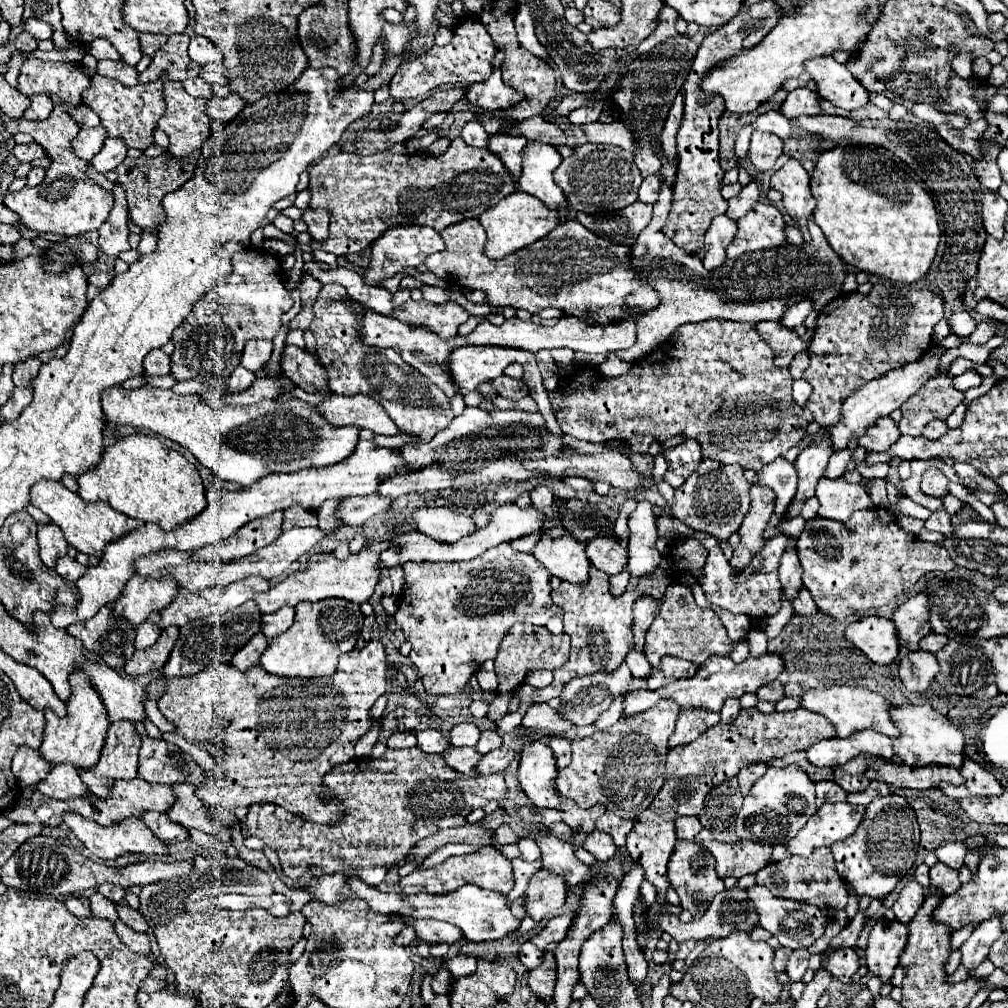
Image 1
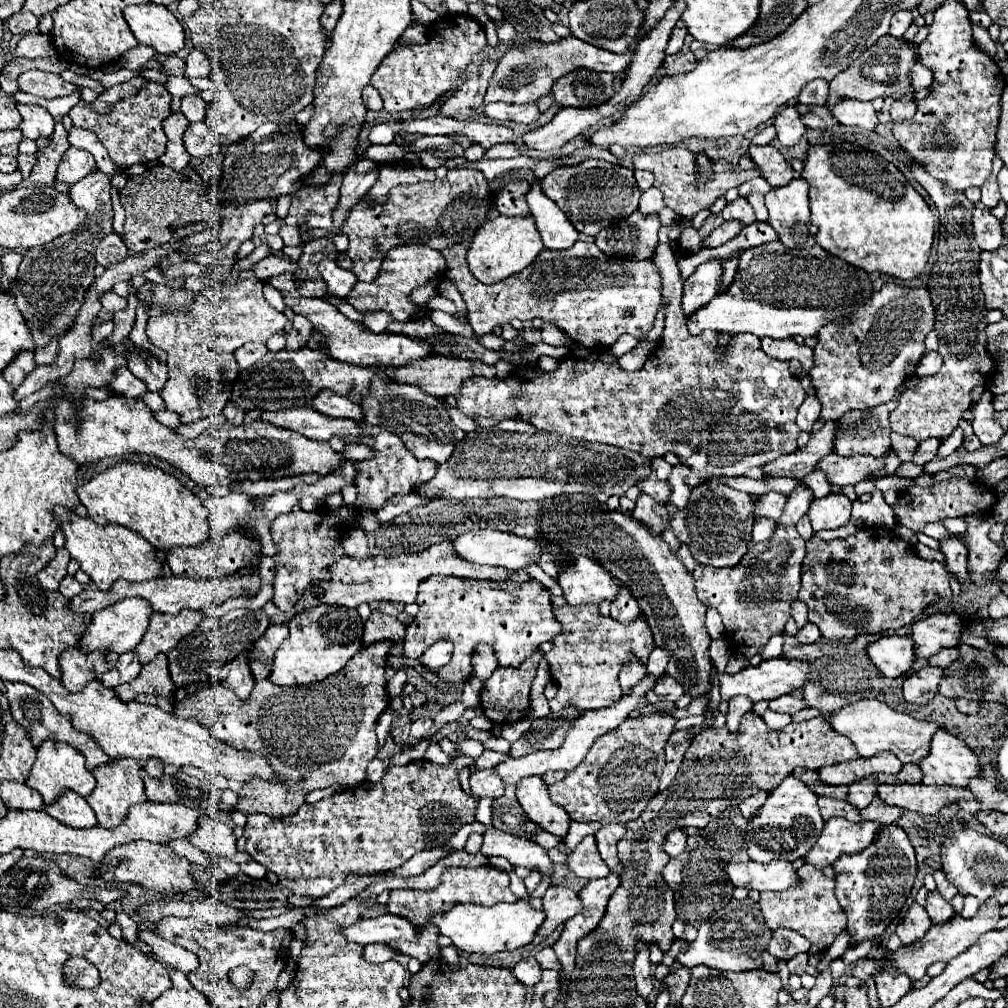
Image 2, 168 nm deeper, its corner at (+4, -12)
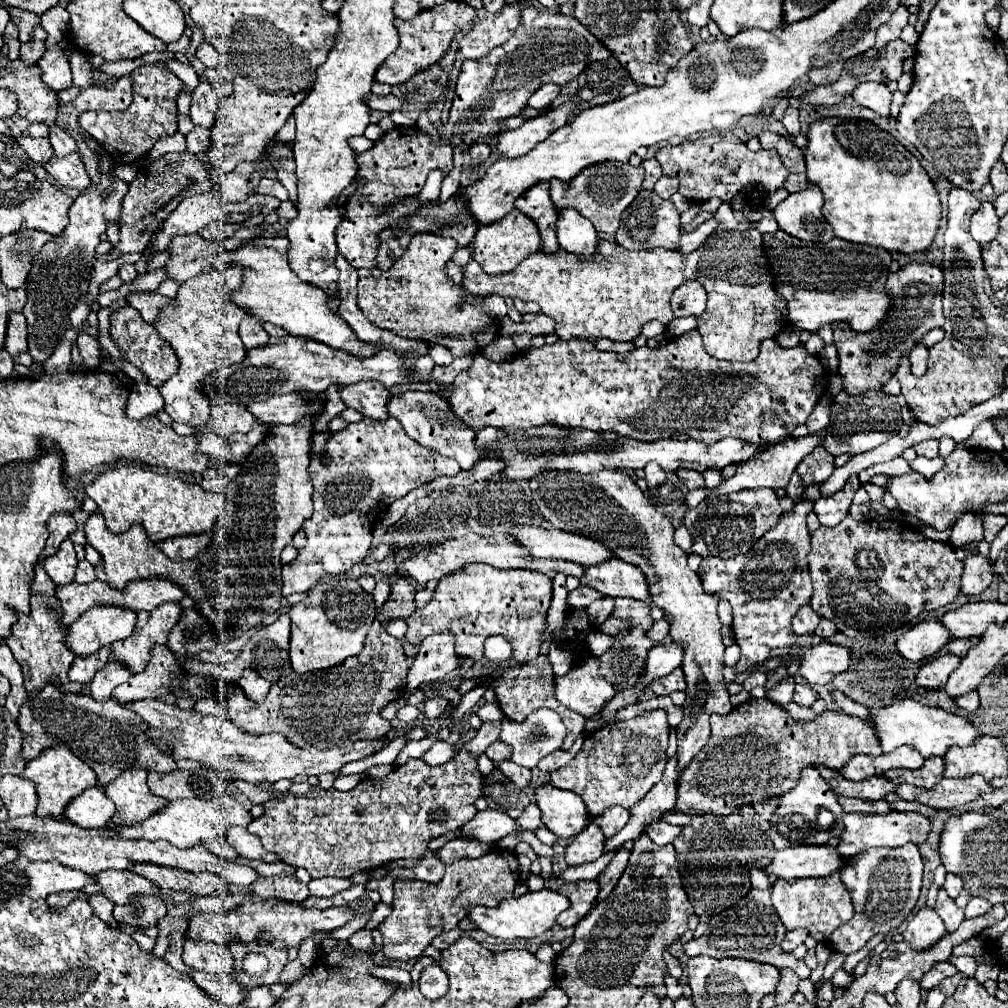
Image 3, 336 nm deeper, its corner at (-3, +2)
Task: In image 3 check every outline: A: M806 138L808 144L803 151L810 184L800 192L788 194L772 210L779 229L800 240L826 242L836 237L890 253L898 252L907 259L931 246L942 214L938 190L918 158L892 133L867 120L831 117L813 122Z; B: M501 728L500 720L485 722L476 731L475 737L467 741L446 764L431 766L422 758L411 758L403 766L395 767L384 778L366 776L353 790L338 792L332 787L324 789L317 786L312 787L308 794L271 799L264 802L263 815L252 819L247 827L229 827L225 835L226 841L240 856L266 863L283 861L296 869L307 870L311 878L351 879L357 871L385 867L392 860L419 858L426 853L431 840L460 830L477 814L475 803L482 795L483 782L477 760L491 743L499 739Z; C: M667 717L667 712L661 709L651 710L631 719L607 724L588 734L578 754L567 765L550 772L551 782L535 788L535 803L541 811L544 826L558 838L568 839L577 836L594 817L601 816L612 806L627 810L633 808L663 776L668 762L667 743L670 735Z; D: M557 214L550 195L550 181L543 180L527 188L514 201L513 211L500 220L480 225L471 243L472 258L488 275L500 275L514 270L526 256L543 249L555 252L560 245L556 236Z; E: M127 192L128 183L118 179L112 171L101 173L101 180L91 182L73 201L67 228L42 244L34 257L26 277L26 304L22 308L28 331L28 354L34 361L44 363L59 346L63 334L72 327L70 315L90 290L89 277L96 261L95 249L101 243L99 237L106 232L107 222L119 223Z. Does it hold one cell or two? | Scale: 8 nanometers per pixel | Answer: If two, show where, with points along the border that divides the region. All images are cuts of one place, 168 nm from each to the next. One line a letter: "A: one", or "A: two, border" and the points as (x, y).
A: two, border (810, 183), (816, 185), (821, 193), (823, 198), (821, 212), (832, 228), (834, 236)
B: two, border (246, 827), (262, 845), (279, 860)
C: two, border (549, 783), (555, 787), (573, 791), (582, 800), (585, 809), (593, 817)
D: two, border (514, 209), (516, 208), (528, 215), (536, 224), (542, 248)
E: one

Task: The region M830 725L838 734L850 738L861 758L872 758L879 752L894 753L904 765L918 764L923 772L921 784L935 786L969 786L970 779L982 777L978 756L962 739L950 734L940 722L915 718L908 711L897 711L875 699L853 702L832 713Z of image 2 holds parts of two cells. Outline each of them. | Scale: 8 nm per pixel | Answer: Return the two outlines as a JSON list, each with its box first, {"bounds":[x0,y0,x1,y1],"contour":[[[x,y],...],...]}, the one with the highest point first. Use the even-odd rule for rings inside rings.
[{"bounds":[830,699,945,765],"contour":[[[875,699],[853,702],[832,713],[830,725],[838,734],[850,738],[861,758],[872,758],[879,752],[894,753],[904,765],[917,764],[930,752],[930,743],[938,730],[945,729],[940,722],[915,718],[908,711],[897,711]]]},{"bounds":[918,729,982,786],"contour":[[[941,729],[934,734],[930,752],[918,762],[923,772],[921,784],[969,786],[970,779],[982,777],[978,756],[962,739]]]}]

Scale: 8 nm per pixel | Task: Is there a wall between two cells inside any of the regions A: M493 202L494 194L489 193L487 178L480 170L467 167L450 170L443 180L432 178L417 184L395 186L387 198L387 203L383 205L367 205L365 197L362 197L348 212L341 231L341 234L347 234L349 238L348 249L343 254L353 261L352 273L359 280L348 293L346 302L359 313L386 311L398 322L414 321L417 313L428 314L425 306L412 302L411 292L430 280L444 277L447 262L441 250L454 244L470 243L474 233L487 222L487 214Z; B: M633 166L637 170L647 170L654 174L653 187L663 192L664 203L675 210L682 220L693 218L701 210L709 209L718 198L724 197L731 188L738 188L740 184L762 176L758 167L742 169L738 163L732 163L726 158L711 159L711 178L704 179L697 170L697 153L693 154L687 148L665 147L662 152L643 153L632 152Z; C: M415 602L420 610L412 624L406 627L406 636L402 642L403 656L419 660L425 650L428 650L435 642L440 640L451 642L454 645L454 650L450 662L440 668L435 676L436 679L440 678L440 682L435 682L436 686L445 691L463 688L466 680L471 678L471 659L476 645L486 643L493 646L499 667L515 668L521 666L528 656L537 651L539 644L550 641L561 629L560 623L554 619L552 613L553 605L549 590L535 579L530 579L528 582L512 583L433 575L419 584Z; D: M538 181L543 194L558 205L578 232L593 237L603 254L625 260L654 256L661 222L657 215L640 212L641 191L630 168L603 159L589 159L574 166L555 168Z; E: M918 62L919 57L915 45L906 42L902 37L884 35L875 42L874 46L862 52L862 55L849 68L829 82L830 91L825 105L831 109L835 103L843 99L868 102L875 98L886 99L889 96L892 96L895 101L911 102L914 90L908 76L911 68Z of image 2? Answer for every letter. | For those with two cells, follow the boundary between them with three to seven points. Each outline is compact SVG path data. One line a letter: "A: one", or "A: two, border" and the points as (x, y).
A: two, border (440, 251), (424, 243), (394, 246), (385, 255), (378, 275), (369, 282), (359, 281)
B: one
C: one
D: two, border (638, 209), (607, 225), (593, 237)
E: one

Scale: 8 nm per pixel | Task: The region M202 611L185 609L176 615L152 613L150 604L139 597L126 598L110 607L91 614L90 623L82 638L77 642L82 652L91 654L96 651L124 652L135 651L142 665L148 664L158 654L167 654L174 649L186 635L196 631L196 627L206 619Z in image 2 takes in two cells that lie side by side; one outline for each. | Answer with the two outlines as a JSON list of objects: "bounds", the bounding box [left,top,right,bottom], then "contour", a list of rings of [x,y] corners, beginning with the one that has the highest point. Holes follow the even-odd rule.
[{"bounds":[77,598,152,655],"contour":[[[126,598],[110,607],[104,608],[104,610],[91,614],[87,630],[84,631],[82,638],[77,642],[77,646],[82,652],[88,654],[101,651],[114,652],[120,655],[124,652],[135,651],[146,629],[148,629],[152,614],[150,604],[143,598]]]},{"bounds":[135,609,206,665],"contour":[[[185,609],[176,615],[152,614],[148,629],[135,649],[135,655],[142,665],[148,664],[158,654],[167,654],[186,635],[206,619],[202,611]]]}]

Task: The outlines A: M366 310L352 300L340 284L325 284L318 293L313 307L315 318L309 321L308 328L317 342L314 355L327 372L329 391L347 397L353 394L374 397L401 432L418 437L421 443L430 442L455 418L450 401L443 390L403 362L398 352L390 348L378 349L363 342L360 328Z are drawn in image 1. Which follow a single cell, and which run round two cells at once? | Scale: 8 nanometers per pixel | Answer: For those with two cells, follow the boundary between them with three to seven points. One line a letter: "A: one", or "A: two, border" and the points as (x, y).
A: one

